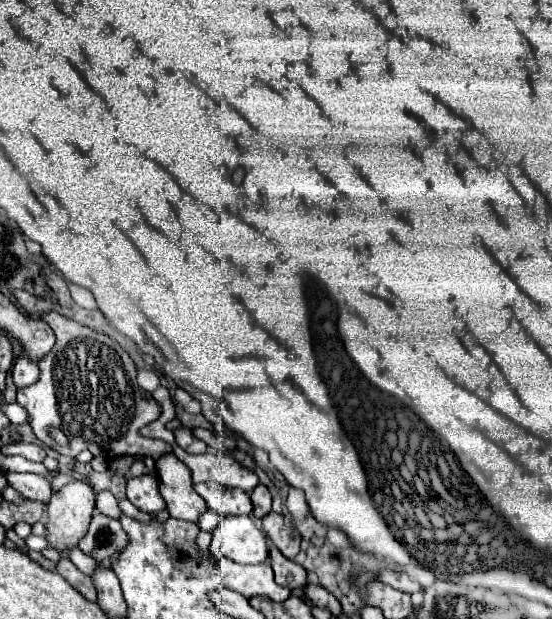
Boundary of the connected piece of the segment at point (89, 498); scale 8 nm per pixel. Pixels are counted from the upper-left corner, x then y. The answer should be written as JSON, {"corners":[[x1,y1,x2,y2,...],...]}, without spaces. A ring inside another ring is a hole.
{"corners":[[75,479,55,491,47,503,47,521,45,521,45,539,47,543,57,549,61,555,65,555,69,549,77,547,79,541,85,537,91,517,95,511,95,493,89,483]]}

